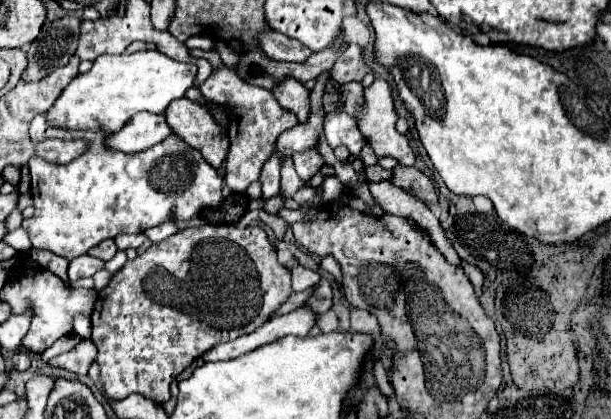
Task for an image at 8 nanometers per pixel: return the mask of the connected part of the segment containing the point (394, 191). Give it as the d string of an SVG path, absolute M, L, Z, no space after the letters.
M366 179L367 186L373 194L373 198L379 202L379 206L389 212L389 214L395 214L395 216L407 216L407 218L413 218L419 226L427 228L433 244L441 250L441 254L445 254L451 264L461 264L453 244L447 240L445 236L445 230L441 228L439 220L435 218L435 214L427 208L427 204L423 200L419 200L417 196L409 194L407 190L391 184L389 180L381 180L381 182L369 182Z

